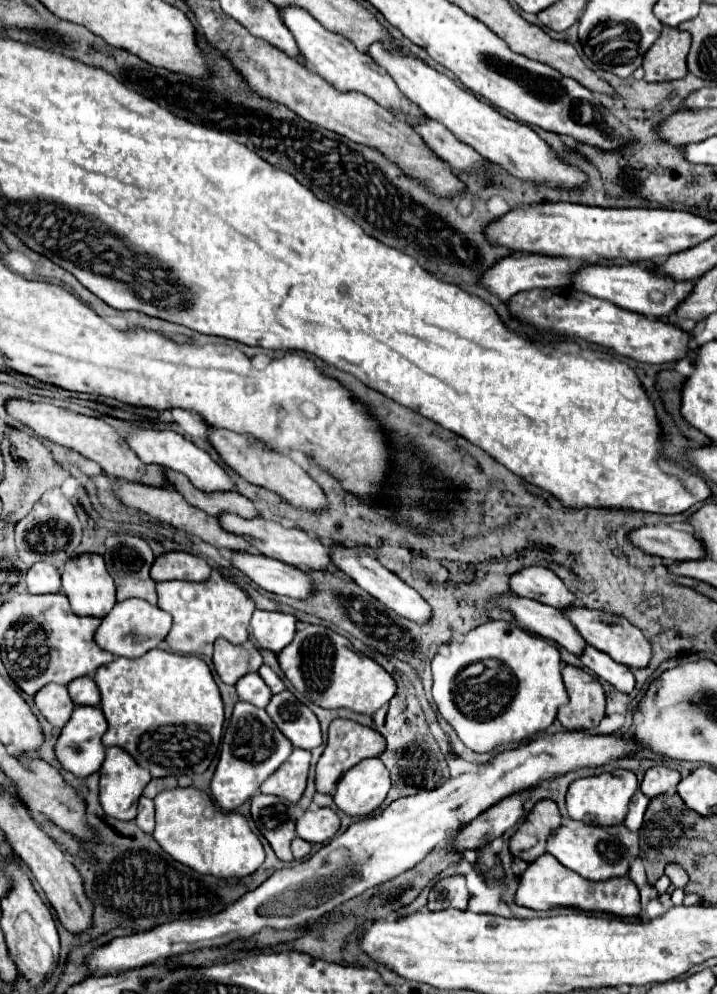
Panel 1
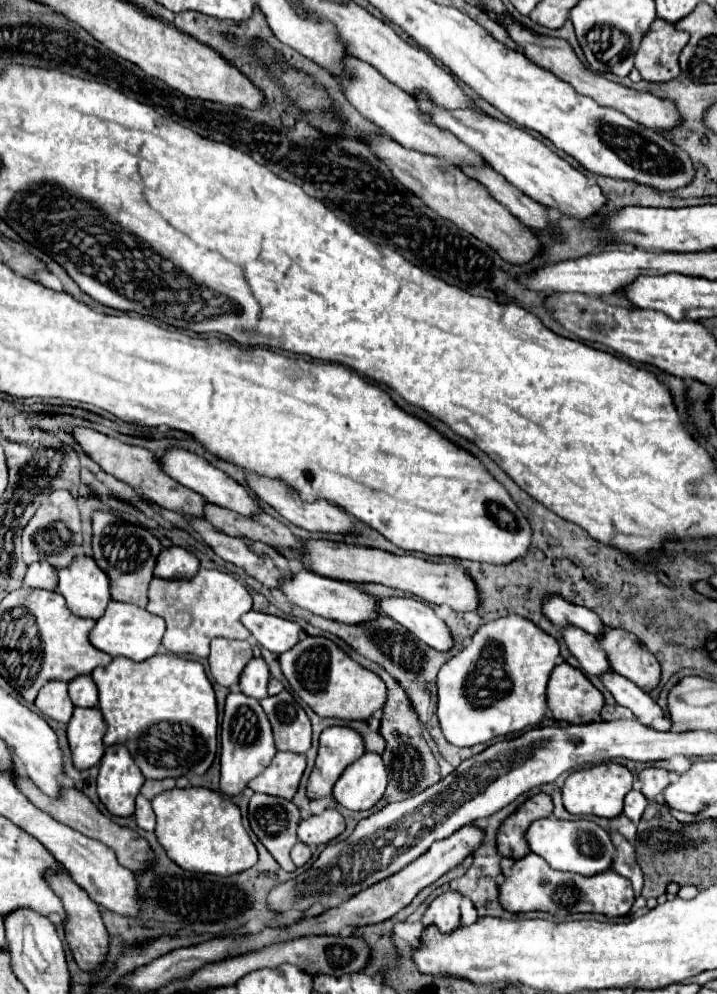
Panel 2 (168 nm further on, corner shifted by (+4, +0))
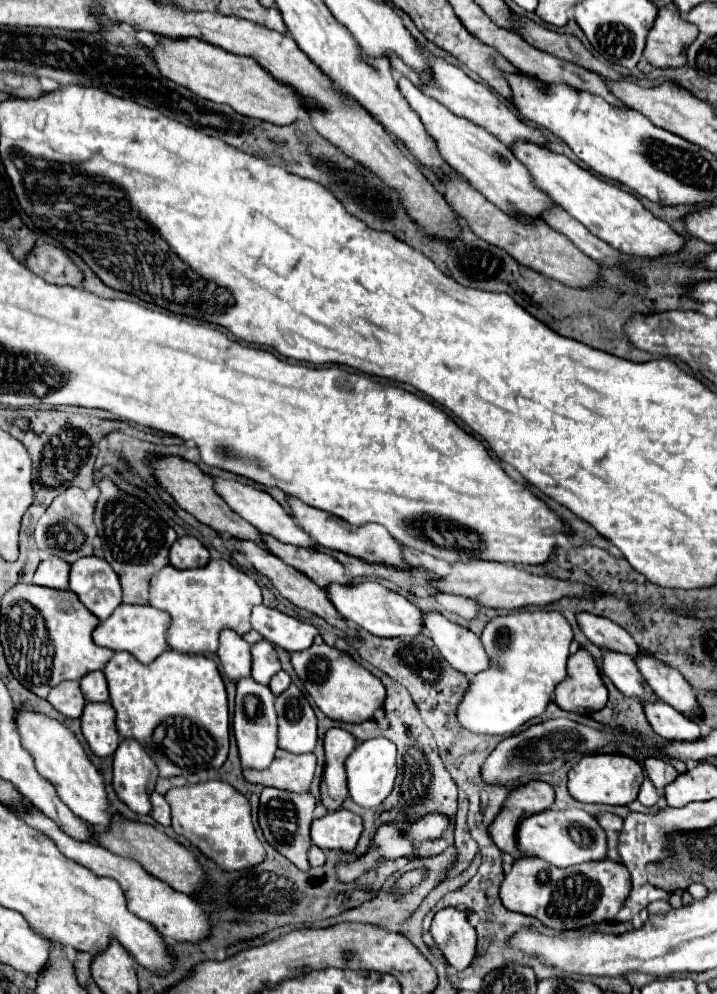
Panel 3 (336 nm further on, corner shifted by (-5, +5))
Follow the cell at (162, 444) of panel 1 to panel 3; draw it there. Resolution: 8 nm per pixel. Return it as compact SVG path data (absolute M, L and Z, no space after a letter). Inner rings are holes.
M213 478L215 484L213 488L217 490L217 494L231 506L231 510L235 510L241 518L245 518L249 524L253 524L259 532L271 534L273 538L287 542L287 544L297 544L297 546L315 546L315 540L311 540L307 536L307 532L303 532L303 528L293 520L293 516L289 516L283 506L273 500L267 492L251 486L251 484L243 484L239 480L223 480L223 478Z

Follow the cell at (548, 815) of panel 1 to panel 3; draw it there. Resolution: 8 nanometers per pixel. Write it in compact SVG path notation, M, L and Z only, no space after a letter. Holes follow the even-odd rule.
M533 780L525 786L519 786L511 792L509 800L505 802L505 808L499 812L497 820L489 826L489 834L493 842L499 846L501 852L511 854L513 858L519 858L517 848L517 828L519 824L547 808L551 808L555 802L555 792L547 782Z

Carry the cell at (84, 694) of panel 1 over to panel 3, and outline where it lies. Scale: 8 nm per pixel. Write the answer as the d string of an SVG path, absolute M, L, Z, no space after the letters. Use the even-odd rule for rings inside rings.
M89 672L79 682L81 682L81 690L83 690L83 696L87 702L109 702L107 680L105 680L103 672Z

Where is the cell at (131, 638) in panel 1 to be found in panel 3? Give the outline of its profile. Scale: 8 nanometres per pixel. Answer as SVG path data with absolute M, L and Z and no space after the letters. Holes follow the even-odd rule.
M119 604L115 608L115 612L95 628L93 640L99 646L111 648L115 652L119 652L119 650L131 652L141 664L149 664L149 662L153 662L159 654L163 654L169 648L167 646L167 640L165 640L165 634L169 630L169 624L171 624L169 614L167 612L161 612L161 610L153 608L153 606Z

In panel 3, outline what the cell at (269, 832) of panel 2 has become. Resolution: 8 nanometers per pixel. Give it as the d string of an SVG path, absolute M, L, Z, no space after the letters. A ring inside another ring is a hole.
M263 788L261 792L259 826L263 830L263 836L277 852L289 858L299 870L309 870L307 850L311 846L309 826L313 822L313 808L315 808L315 798L309 792L293 794L293 792L285 792L277 788Z

